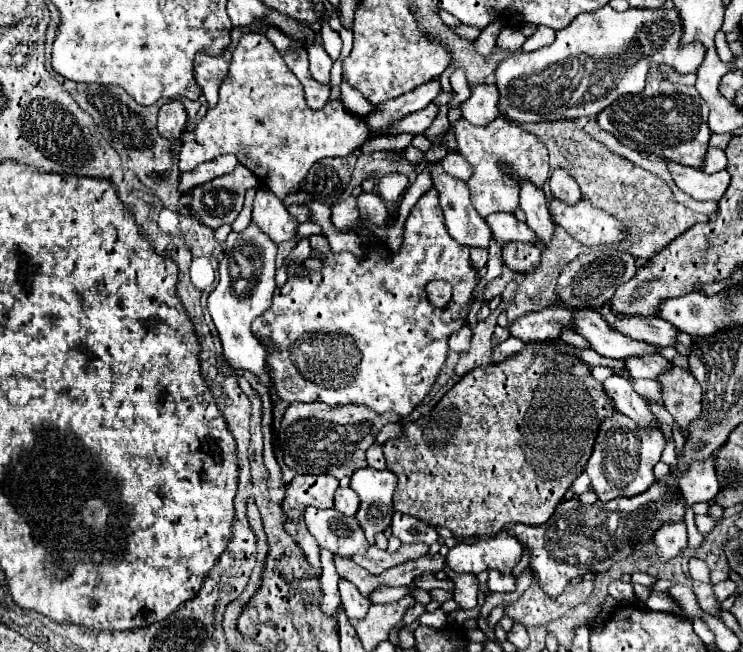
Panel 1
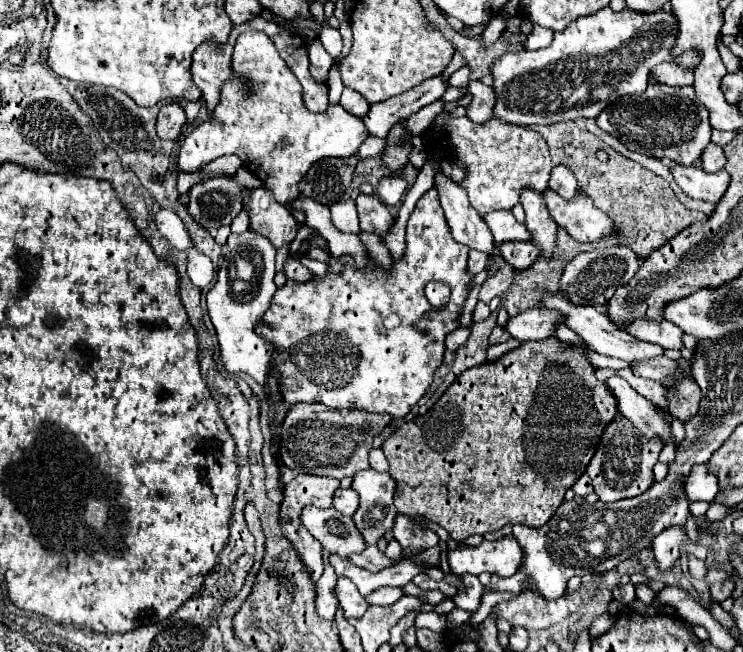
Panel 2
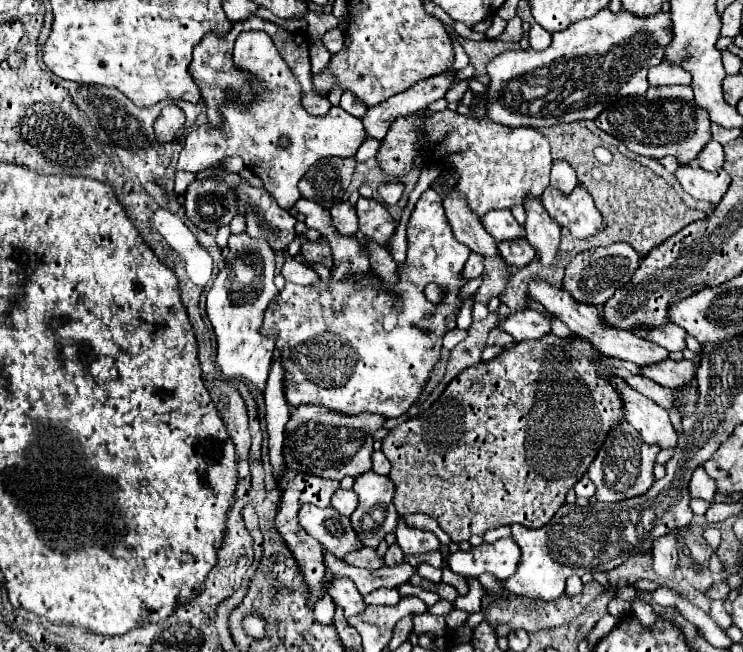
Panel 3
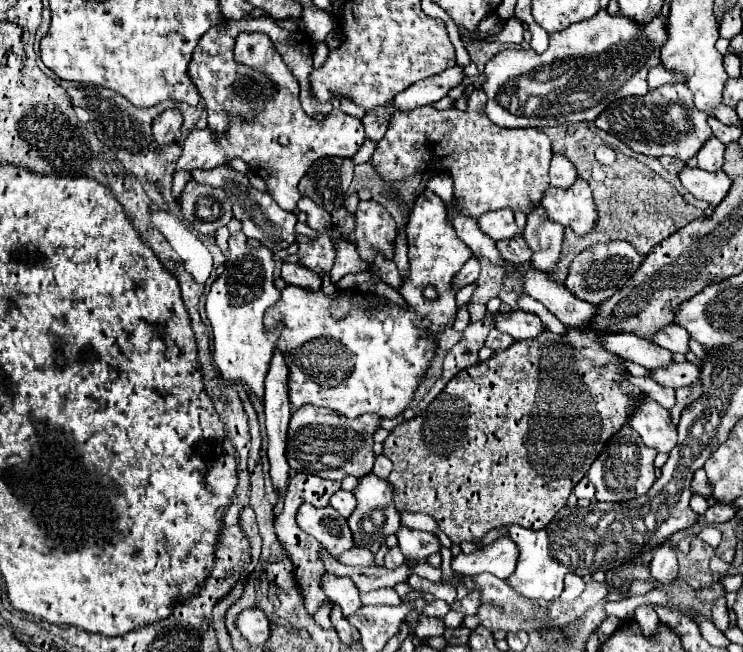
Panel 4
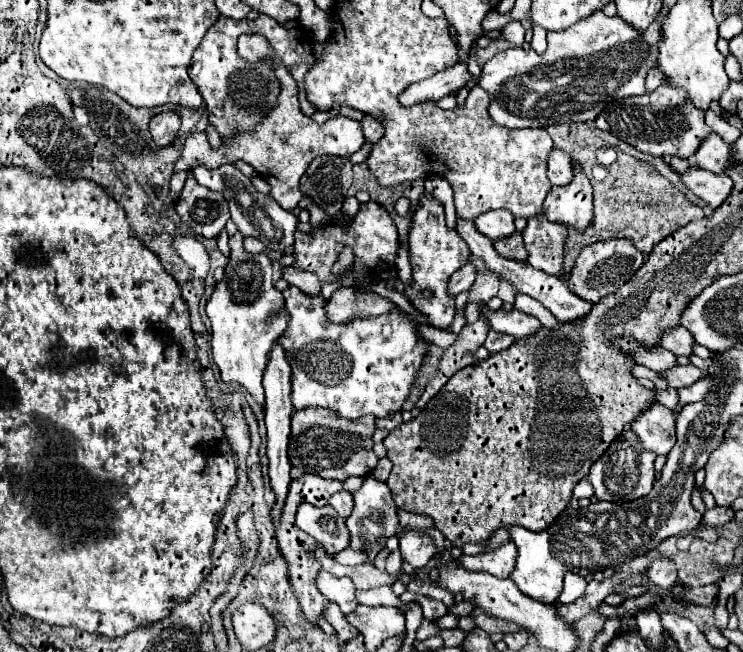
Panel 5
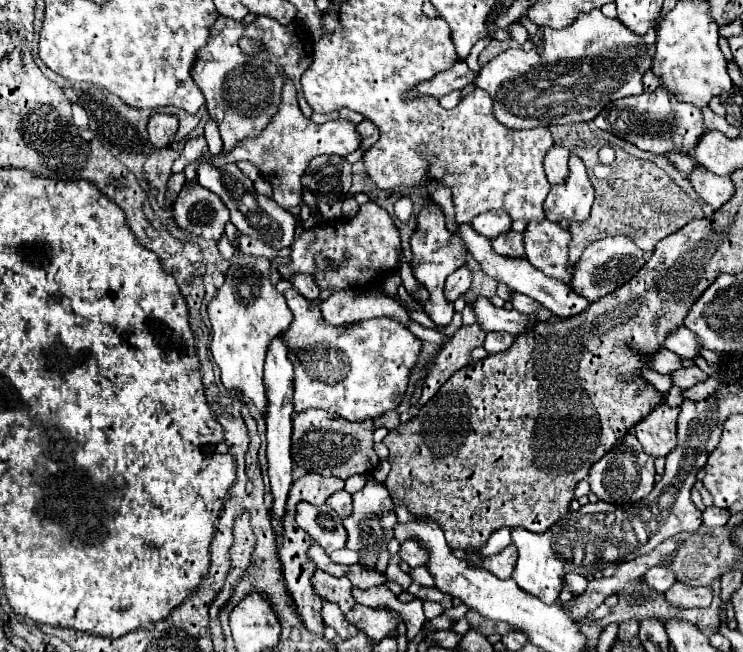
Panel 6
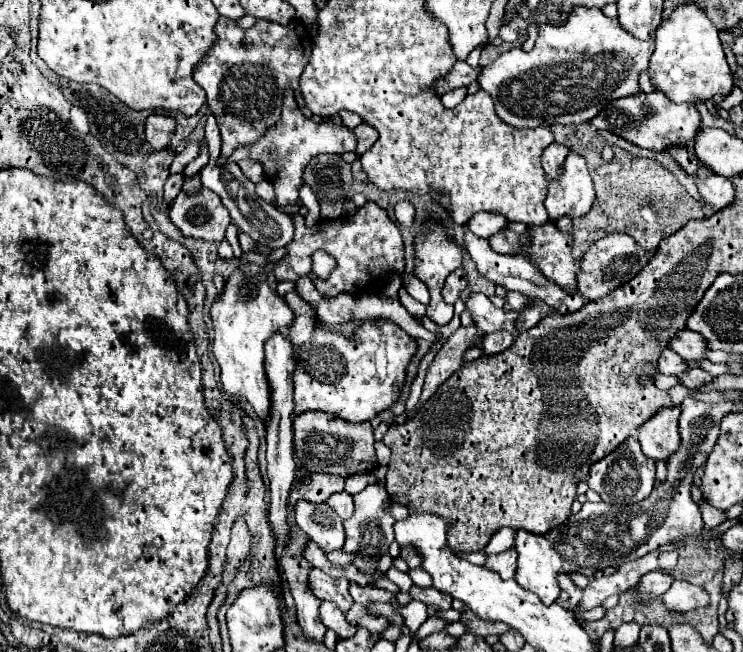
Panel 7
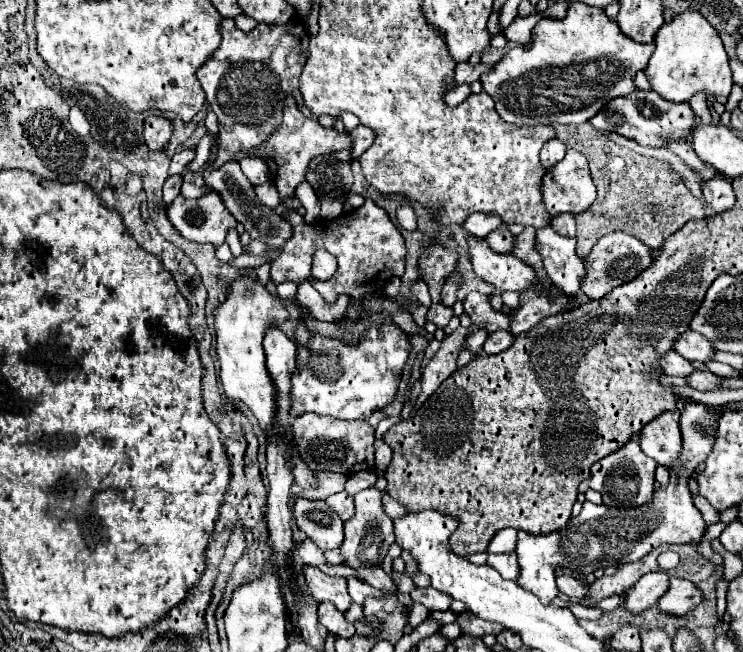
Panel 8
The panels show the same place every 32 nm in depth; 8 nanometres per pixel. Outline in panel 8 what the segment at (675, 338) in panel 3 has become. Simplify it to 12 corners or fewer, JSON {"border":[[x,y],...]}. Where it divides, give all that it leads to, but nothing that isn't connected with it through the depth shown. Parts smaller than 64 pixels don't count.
{"border":[[692,332],[680,336],[674,350],[692,362],[710,362],[716,348]]}

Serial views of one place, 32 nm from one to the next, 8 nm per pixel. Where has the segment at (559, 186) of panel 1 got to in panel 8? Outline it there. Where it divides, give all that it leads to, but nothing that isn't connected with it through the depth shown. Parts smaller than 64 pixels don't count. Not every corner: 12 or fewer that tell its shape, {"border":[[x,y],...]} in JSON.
{"border":[[556,138],[540,150],[542,166],[548,170],[564,158],[566,146]]}

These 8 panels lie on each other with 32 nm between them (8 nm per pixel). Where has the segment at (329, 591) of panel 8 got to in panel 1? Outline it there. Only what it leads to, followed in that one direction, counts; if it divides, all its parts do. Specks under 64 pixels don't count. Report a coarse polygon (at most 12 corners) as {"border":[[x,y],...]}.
{"border":[[340,580],[338,590],[348,618],[364,618],[370,602],[358,588]]}

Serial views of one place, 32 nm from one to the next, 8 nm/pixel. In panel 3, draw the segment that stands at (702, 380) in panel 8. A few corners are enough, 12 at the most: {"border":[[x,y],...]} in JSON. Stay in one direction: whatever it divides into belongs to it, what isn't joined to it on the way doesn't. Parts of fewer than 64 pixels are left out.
{"border":[[666,360],[642,368],[660,386],[682,388],[696,380],[696,364]]}

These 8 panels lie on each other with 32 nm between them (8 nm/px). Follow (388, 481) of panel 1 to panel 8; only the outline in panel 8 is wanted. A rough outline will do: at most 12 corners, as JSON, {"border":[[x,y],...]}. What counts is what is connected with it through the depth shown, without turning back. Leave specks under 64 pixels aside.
{"border":[[374,486],[354,496],[340,552],[362,582],[390,590],[382,570],[394,542]]}

